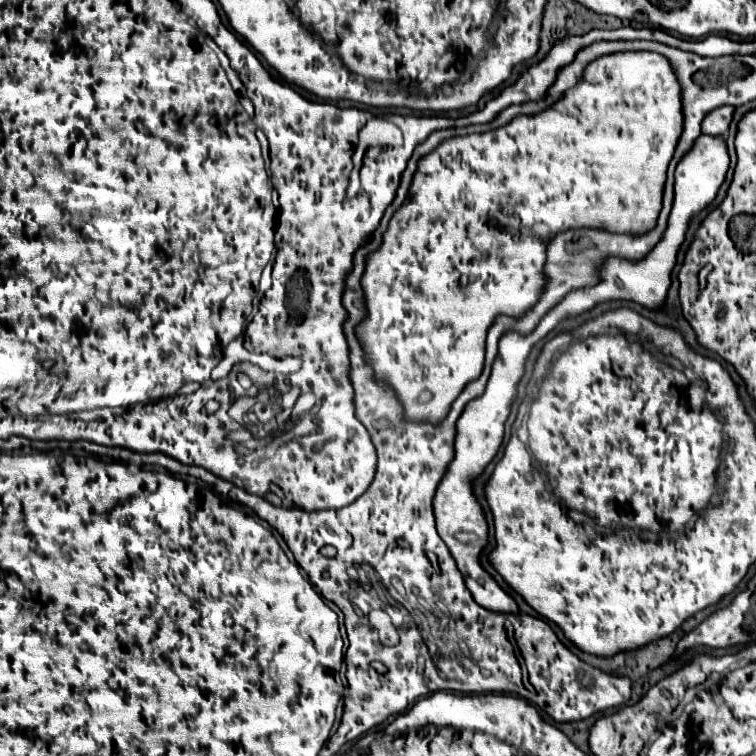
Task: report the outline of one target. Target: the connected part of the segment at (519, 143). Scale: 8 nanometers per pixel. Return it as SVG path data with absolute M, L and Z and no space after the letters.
M618 52L616 56L604 56L594 60L584 70L582 84L568 90L560 104L554 104L550 110L540 112L536 116L518 116L518 120L498 128L496 132L470 134L464 138L444 140L432 154L424 156L414 174L414 182L410 186L410 200L402 204L400 212L394 214L390 226L384 234L382 246L368 256L366 272L362 276L362 288L366 296L368 318L358 326L358 340L368 354L368 362L372 364L376 376L388 382L408 416L408 420L428 420L440 422L448 414L452 400L462 392L462 388L480 376L484 366L484 336L492 326L492 320L498 314L522 316L530 304L536 304L544 286L544 260L546 260L546 242L560 230L568 228L600 228L616 234L642 234L652 230L656 224L656 216L660 214L662 192L666 182L666 170L672 160L676 140L680 138L682 114L680 114L680 84L676 76L672 76L672 66L664 56L652 52Z

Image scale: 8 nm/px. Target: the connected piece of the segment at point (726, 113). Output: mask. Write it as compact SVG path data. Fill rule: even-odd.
M722 106L722 108L716 108L716 110L708 112L706 118L702 120L702 134L726 136L728 124L732 120L732 114L734 114L732 106Z

